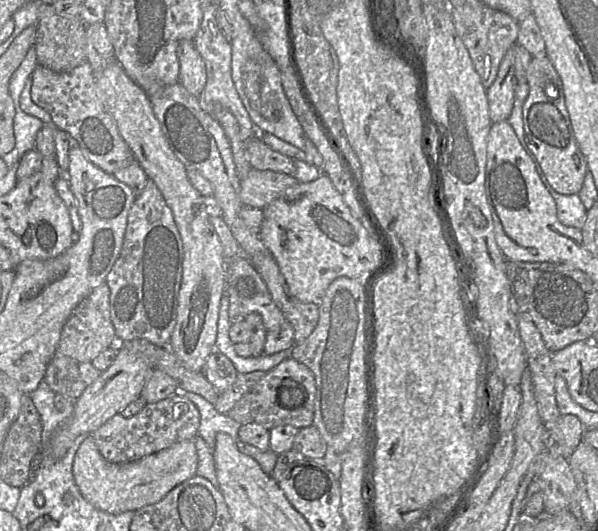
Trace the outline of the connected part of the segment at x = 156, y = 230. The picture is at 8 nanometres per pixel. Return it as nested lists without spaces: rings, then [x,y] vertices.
[[[148,180],[145,188],[136,197],[129,210],[119,257],[105,281],[110,291],[110,318],[118,342],[144,339],[159,347],[169,346],[178,317],[183,259],[182,240],[172,211],[155,183]]]

